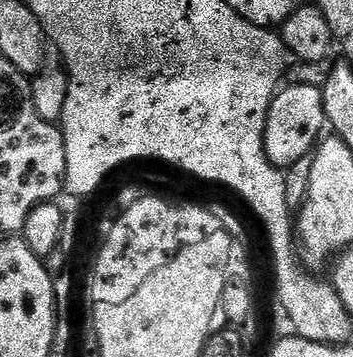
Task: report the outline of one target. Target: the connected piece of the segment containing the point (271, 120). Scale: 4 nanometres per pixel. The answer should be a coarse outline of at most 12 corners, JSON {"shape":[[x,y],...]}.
{"shape":[[288,85],[269,104],[265,154],[282,171],[327,125],[321,89]]}

